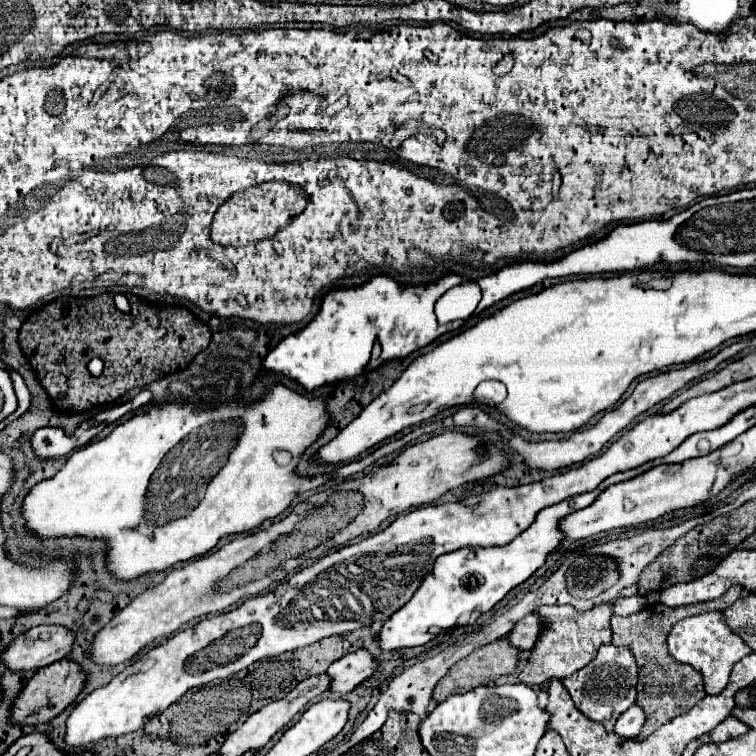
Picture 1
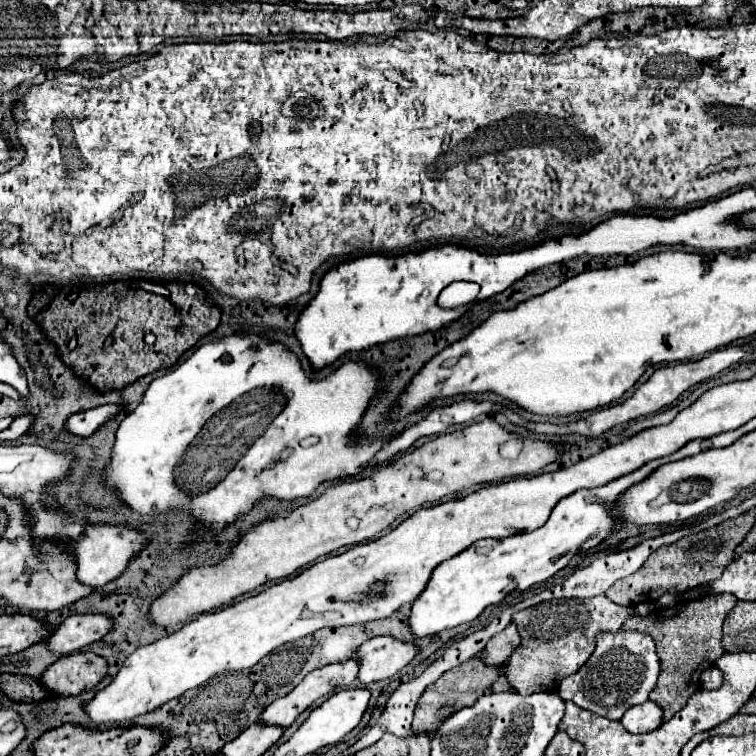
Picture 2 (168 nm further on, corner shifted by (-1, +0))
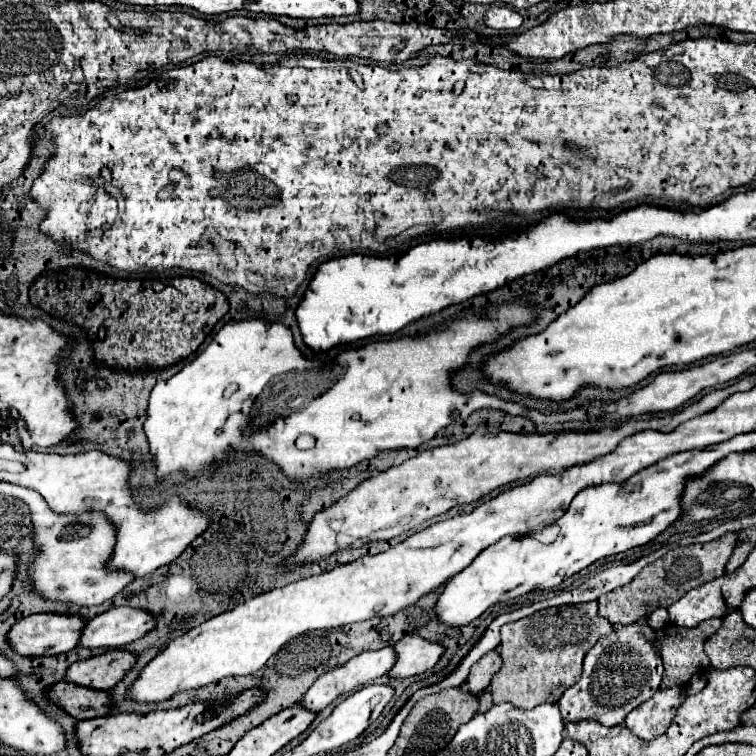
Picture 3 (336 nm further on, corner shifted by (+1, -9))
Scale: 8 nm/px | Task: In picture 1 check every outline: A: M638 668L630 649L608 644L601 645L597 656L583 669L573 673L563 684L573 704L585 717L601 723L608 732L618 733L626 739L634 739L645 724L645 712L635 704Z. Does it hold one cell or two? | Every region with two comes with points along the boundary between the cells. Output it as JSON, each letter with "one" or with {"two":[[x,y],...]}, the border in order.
{"A":{"two":[[634,704],[629,706],[616,719],[613,725],[614,731]]}}

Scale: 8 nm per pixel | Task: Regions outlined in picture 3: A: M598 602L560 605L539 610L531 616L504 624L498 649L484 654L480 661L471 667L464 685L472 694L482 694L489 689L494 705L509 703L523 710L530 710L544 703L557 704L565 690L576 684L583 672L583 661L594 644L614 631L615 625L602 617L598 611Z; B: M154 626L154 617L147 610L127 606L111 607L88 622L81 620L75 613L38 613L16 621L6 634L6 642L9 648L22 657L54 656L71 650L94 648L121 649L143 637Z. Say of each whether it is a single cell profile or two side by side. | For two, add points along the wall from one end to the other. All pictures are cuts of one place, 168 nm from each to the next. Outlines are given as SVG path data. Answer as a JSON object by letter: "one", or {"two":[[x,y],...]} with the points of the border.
{"A":{"two":[[498,649],[502,663],[491,678],[489,688]]},"B":{"two":[[85,622],[76,642],[77,649]]}}

